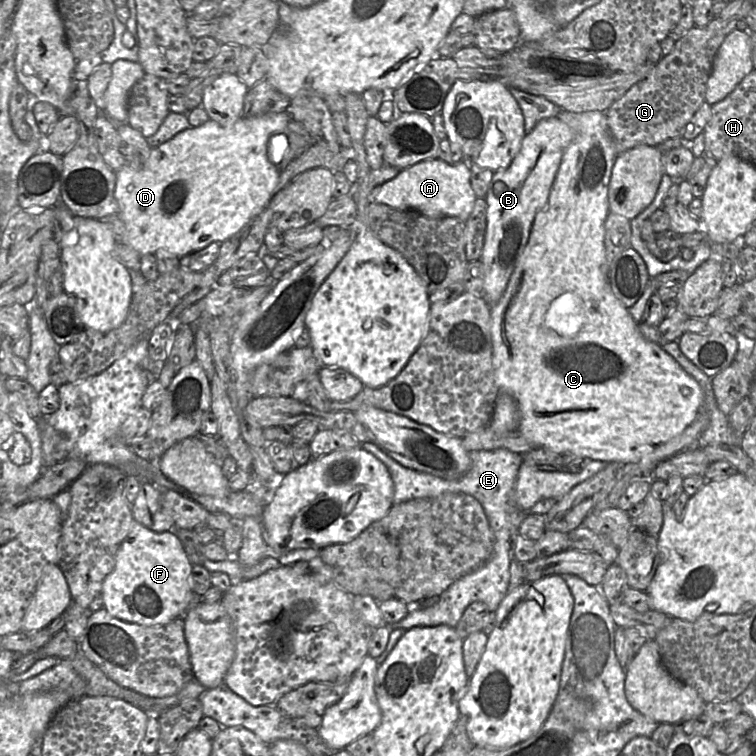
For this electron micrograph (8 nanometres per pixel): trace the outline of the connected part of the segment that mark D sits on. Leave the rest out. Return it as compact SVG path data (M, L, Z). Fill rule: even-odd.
M287 111L254 117L242 116L234 124L226 127L222 127L217 122L209 120L199 127L191 126L161 145L153 147L148 160L141 167L131 168L128 164L122 166L116 172L115 198L120 208L120 218L126 226L126 243L124 244L128 244L141 256L145 254L154 254L156 251L162 250L180 258L187 254L197 252L212 242L222 243L239 232L262 212L275 195L275 188L282 170L280 165L274 162L269 153L270 140L273 136L280 134L288 136L288 125L290 121L291 117Z

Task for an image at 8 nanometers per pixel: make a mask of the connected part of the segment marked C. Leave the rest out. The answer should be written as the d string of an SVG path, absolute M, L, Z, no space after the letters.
M560 111L557 117L572 129L573 140L564 152L547 205L535 217L528 242L510 278L508 287L501 299L491 307L496 397L499 393L504 392L515 399L520 412L520 423L517 431L535 448L547 448L556 453L573 454L580 458L589 458L605 463L651 463L655 466L685 448L698 448L698 438L709 422L704 393L699 383L659 344L653 344L640 335L638 324L632 320L628 309L614 296L609 278L602 270L604 224L609 214L608 188L612 168L618 155L614 141L607 129L604 112L573 113Z

